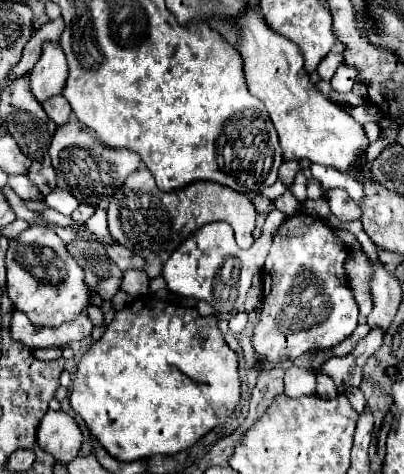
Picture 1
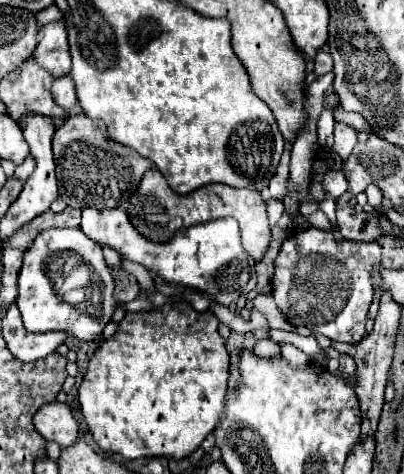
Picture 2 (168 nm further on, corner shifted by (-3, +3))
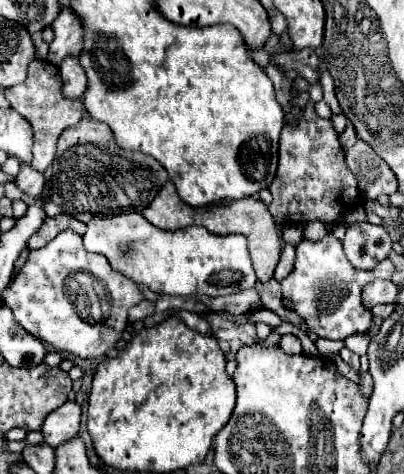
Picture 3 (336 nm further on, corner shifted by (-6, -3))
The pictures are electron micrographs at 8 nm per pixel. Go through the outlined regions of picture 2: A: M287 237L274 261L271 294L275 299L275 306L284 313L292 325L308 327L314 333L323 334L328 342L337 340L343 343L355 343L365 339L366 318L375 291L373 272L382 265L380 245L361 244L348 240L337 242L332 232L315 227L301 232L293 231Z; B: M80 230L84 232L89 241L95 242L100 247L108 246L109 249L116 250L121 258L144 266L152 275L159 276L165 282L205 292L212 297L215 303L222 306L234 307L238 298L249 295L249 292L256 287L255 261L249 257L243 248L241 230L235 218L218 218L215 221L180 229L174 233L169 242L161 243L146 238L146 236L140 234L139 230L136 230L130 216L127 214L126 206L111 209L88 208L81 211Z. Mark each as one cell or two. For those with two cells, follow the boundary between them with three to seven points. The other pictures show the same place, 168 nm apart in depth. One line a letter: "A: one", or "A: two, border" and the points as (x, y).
A: one
B: one

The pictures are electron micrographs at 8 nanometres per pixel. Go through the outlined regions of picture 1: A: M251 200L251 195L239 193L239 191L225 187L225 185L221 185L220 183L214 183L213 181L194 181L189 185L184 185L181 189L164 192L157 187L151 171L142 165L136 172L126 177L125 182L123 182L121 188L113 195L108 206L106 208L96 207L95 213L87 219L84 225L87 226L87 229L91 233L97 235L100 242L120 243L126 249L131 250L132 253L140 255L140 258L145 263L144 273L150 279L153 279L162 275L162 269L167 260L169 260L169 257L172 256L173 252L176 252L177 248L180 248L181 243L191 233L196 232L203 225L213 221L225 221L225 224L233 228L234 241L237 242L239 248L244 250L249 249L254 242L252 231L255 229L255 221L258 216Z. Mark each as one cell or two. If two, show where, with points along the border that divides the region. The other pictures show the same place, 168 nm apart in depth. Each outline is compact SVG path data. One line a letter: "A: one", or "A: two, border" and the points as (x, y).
A: two, border (106, 208), (107, 229), (114, 241)

